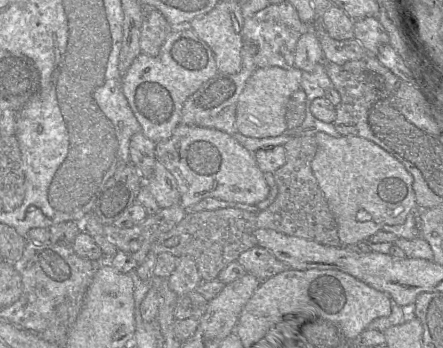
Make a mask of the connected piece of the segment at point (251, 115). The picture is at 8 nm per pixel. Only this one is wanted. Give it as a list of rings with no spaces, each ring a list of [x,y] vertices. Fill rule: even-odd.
[[[271,66],[257,68],[239,96],[236,108],[236,128],[245,136],[275,137],[287,129],[286,109],[291,95],[301,88],[302,71],[296,67]]]

